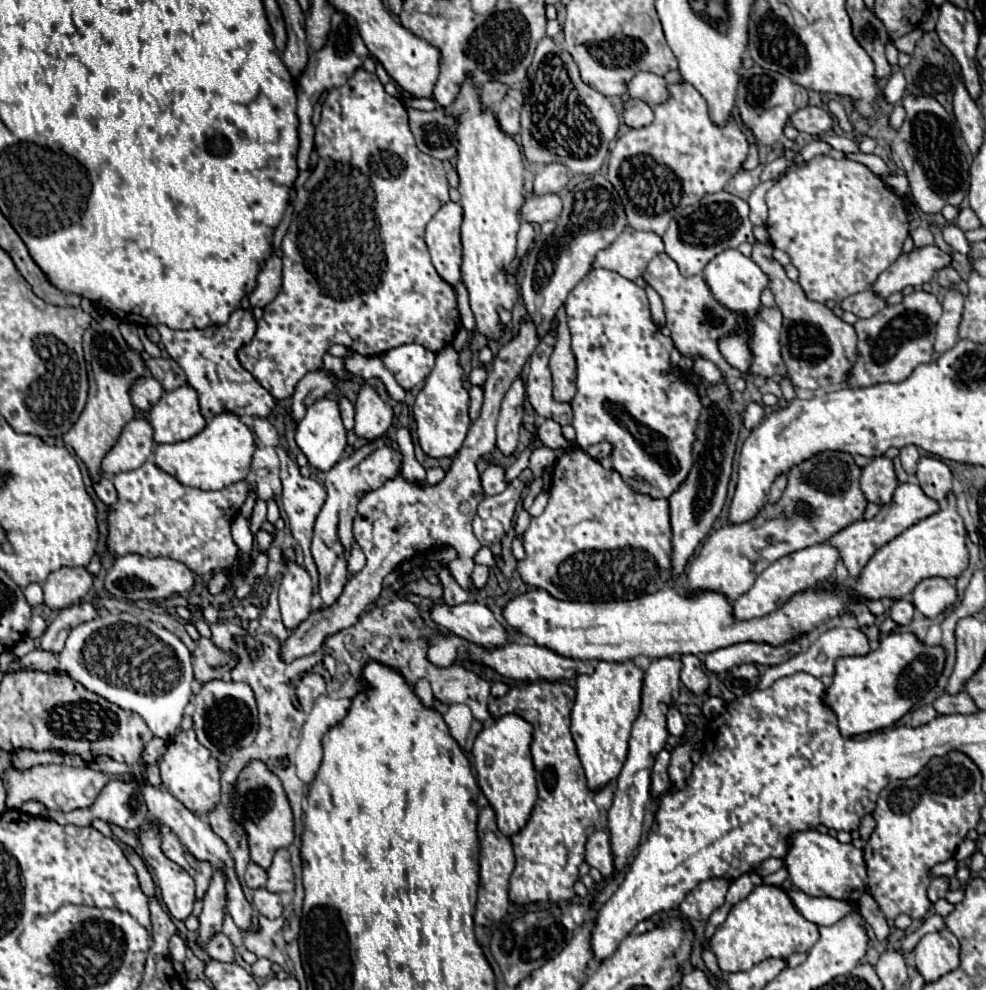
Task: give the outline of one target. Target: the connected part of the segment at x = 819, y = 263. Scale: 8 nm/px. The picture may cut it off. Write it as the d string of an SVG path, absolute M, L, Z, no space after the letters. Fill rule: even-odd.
M821 155L787 173L767 191L769 219L767 231L771 245L783 249L799 271L799 285L811 301L825 303L829 299L843 301L845 297L867 291L869 285L889 269L901 255L901 247L909 237L909 219L899 197L863 163L849 159L831 159Z

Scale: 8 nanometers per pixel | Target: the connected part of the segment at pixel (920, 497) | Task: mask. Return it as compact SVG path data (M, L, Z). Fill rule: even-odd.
M901 483L897 489L895 489L895 495L891 499L891 503L883 505L881 511L873 517L873 519L859 519L851 525L847 525L845 529L841 529L839 533L835 533L829 543L839 549L841 553L841 559L849 571L849 575L853 579L857 579L863 571L863 567L869 563L869 559L875 555L877 549L881 549L885 543L889 543L891 539L895 539L899 533L903 533L907 527L911 527L913 523L933 515L939 511L939 503L929 499L919 485L911 485L911 483Z

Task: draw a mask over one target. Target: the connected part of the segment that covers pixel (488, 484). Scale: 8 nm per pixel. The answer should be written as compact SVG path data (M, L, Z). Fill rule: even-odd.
M489 465L481 477L485 495L497 495L507 489L507 479L505 479L505 467L501 465Z

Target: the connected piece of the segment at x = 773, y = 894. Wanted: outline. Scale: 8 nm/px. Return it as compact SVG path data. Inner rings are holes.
M757 885L745 899L735 903L711 939L719 969L725 973L749 971L769 957L789 957L797 951L809 951L819 939L817 925L807 921L785 889L775 885Z

